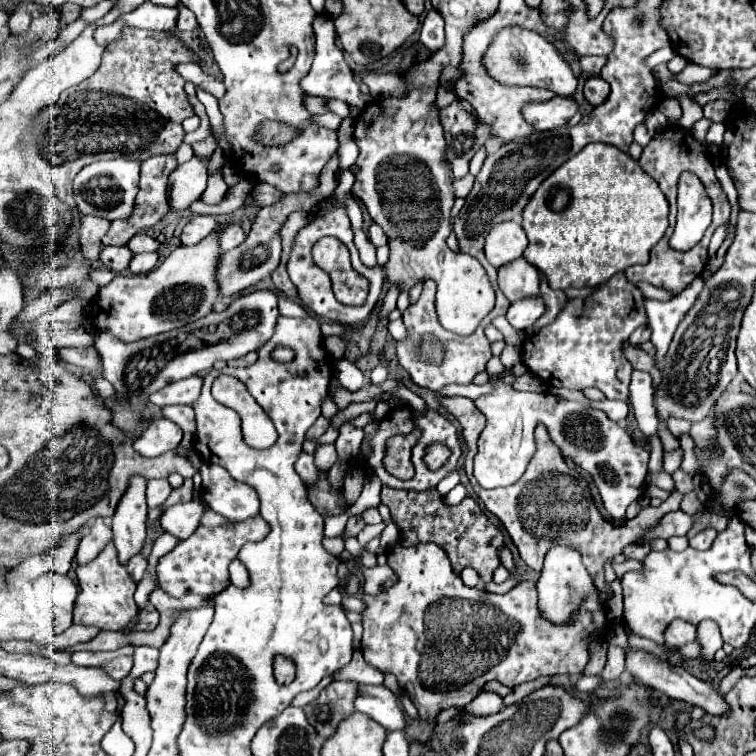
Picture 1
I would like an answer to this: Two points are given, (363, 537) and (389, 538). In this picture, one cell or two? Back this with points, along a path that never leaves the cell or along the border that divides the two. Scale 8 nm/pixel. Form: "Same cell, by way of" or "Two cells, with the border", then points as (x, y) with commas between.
Two cells, with the border (380, 537), (382, 531), (386, 526), (386, 524), (383, 522)

